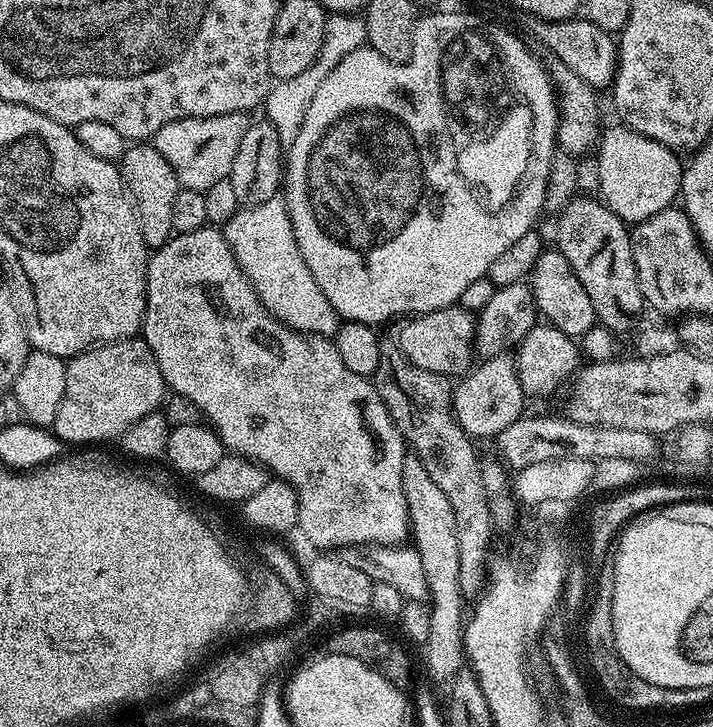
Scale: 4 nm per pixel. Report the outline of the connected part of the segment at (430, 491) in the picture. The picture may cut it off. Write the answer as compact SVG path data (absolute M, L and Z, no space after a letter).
M415 454L405 455L402 462L402 494L406 494L410 540L422 560L426 585L429 587L427 603L430 605L430 638L426 638L422 645L424 664L428 667L428 676L433 680L433 685L448 686L460 675L466 662L463 630L466 623L466 598L458 584L460 547L454 509L450 507L446 493L430 479L426 466L422 466Z

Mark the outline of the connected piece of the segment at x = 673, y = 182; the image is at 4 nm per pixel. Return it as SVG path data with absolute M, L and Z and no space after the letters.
M615 127L603 129L600 143L594 152L600 183L598 196L625 224L635 226L646 218L673 207L674 201L680 195L685 165L681 157L662 146L662 142L646 138L646 134L638 134L638 130Z

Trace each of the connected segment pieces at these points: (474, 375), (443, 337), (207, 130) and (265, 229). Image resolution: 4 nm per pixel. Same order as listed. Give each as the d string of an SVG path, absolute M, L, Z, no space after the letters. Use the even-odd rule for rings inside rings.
M508 352L481 359L471 371L455 381L452 389L454 418L458 426L462 426L462 430L473 438L497 437L512 422L525 415L524 403L526 397L522 390L522 382L518 378L516 358Z
M453 306L413 315L408 322L409 324L401 330L400 337L398 336L398 343L400 352L411 364L449 378L459 377L473 367L472 356L474 357L476 339L473 313L467 312L465 308Z
M247 112L207 116L206 118L182 118L178 122L166 122L162 130L152 137L152 147L170 162L176 171L176 177L182 188L205 192L214 186L214 182L228 179L234 166L234 158L238 155L238 146L242 146L242 136L246 134L250 123Z
M278 194L270 198L270 202L262 202L262 206L240 207L234 218L222 226L222 231L242 274L246 274L262 306L266 306L274 318L299 332L335 337L341 318L334 306L330 306L330 298L322 294L322 286L318 286L314 274L310 274L306 258L302 258L283 195Z

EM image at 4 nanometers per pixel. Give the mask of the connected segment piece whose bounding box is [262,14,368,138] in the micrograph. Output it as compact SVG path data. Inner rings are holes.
M332 14L326 22L326 34L322 42L322 50L318 50L318 58L314 58L313 64L307 70L302 70L294 78L276 80L268 89L268 97L262 105L263 115L269 124L272 124L282 138L291 138L302 130L302 122L306 119L306 110L310 110L310 102L314 102L314 94L326 82L326 74L346 58L354 50L365 47L368 42L366 26L363 19L356 14Z

